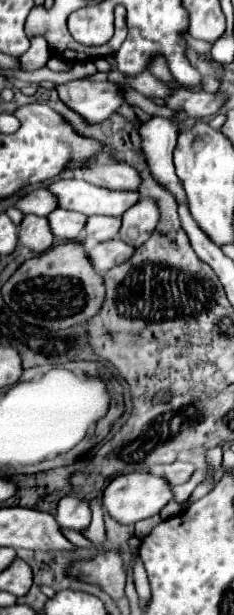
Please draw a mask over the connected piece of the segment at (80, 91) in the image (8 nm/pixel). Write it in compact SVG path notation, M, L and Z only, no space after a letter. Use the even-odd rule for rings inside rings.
M71 80L57 86L61 100L79 112L89 124L103 122L109 114L117 112L125 104L125 92L111 82L87 82Z

